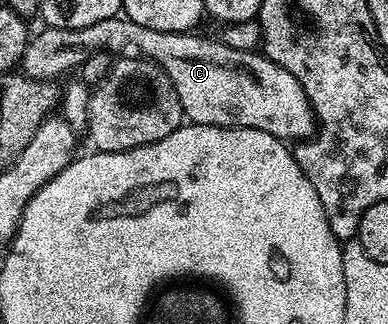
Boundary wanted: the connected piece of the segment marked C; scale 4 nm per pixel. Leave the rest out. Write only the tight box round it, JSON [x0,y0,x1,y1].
[21,16,317,142]

